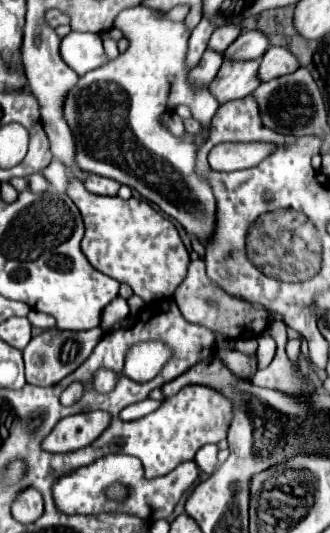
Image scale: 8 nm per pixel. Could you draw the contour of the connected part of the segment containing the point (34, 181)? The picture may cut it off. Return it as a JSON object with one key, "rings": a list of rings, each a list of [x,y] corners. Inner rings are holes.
{"rings":[[[42,173],[30,175],[30,177],[28,177],[28,181],[30,181],[30,191],[44,193],[44,191],[48,191],[48,189],[50,189],[50,185],[48,185],[48,181],[46,181],[46,177],[44,177]]]}

